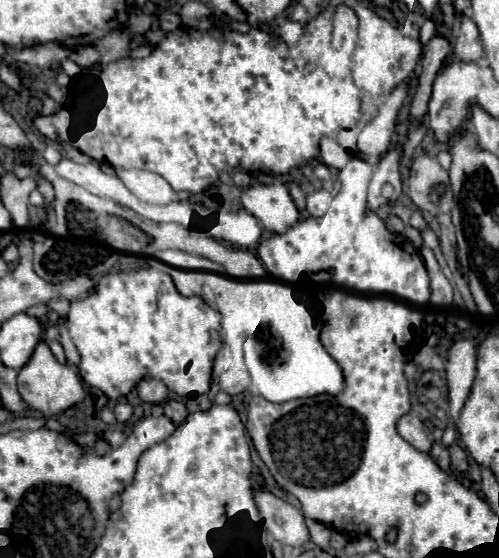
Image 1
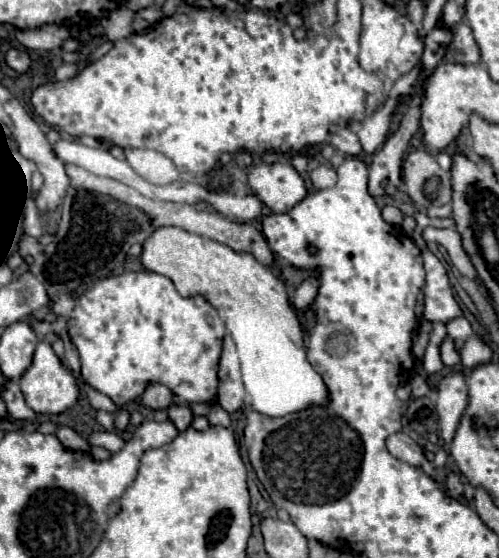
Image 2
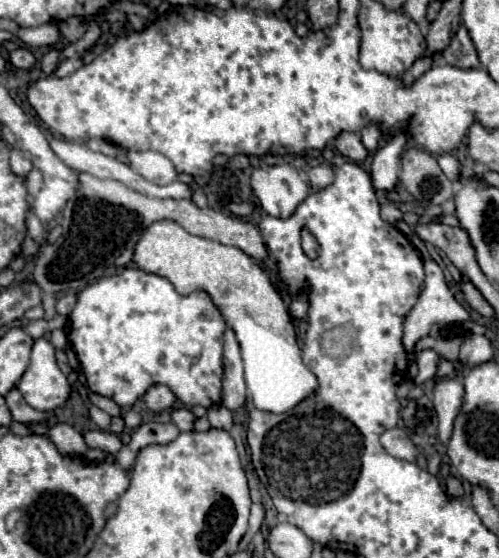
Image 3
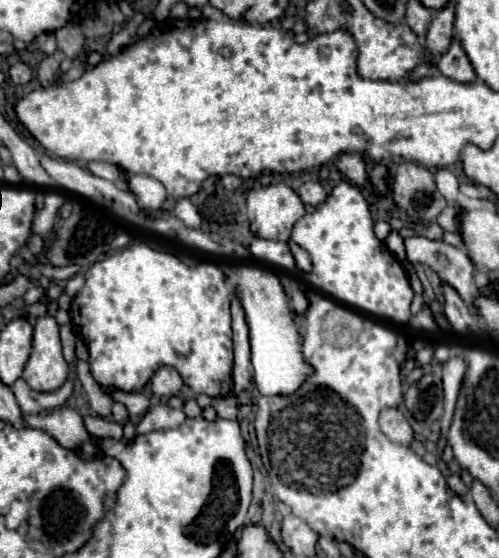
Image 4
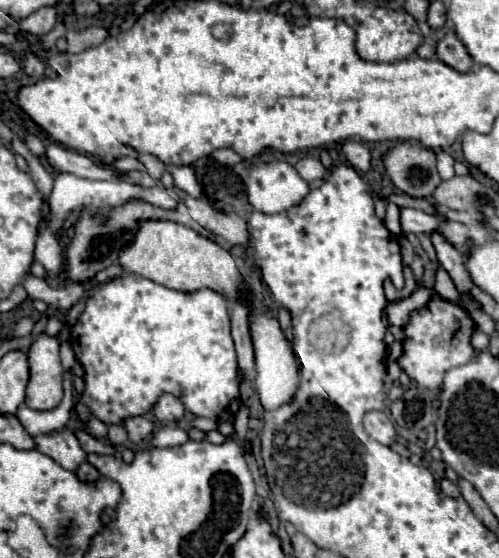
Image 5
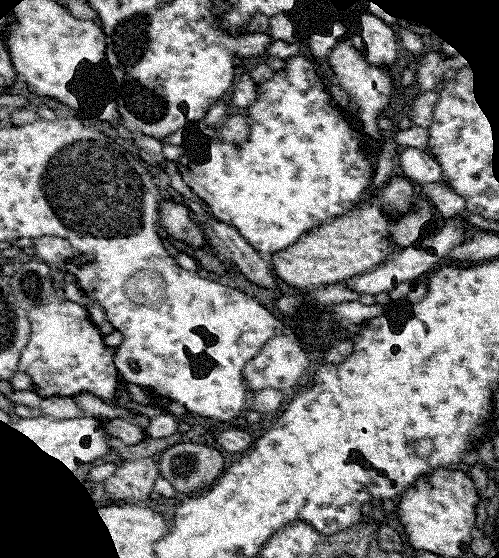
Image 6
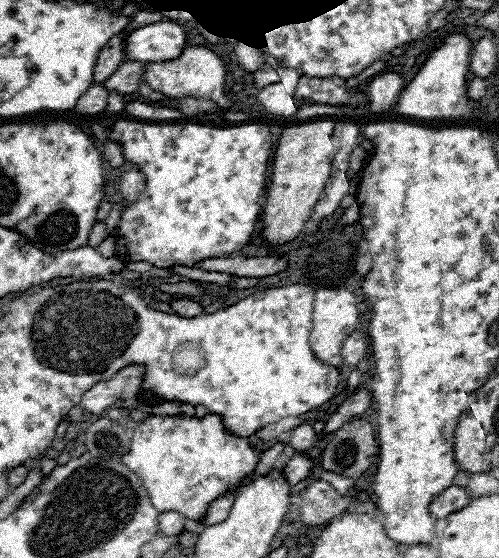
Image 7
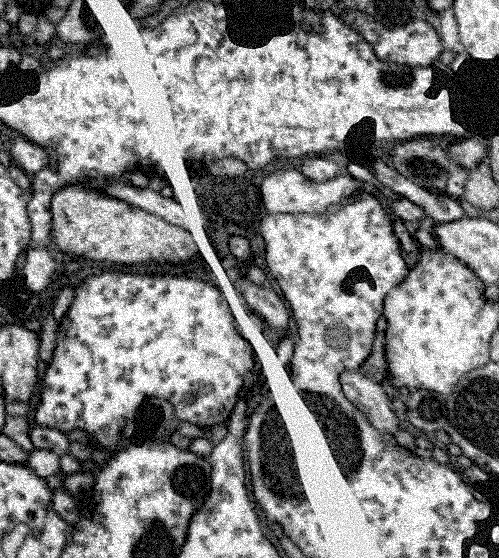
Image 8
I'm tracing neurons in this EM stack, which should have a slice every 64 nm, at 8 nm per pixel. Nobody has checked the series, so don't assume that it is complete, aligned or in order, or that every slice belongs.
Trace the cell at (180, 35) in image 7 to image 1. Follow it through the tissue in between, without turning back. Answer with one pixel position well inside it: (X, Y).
(20, 334)

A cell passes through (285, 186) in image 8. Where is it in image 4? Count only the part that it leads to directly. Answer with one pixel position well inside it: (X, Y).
(274, 210)

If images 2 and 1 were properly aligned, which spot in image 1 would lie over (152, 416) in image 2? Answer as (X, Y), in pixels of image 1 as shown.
(150, 412)

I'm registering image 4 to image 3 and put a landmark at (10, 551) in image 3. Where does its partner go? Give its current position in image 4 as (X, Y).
(12, 545)

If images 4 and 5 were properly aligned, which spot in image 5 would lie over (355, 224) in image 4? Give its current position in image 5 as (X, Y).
(355, 200)

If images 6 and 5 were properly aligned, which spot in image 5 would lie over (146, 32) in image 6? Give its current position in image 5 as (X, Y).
(175, 542)

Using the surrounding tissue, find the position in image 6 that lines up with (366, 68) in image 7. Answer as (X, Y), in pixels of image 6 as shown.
(489, 216)

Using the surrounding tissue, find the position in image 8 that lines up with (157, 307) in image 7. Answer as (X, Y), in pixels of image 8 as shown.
(291, 370)

